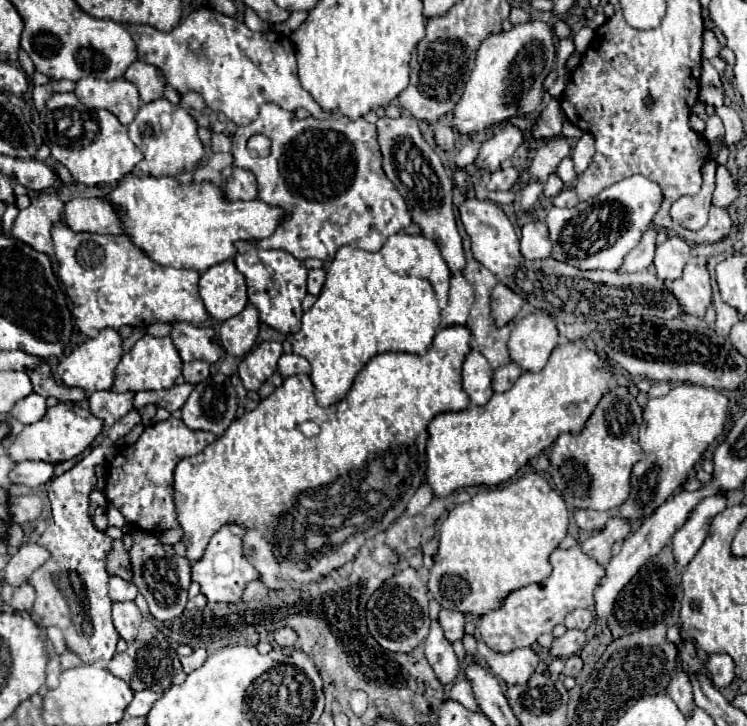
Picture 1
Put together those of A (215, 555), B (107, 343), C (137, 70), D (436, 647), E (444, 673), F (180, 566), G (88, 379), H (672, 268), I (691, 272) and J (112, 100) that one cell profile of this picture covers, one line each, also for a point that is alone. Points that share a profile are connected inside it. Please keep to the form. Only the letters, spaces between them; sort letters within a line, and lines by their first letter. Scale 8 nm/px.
A
B G
C
D E
F
H
I
J

